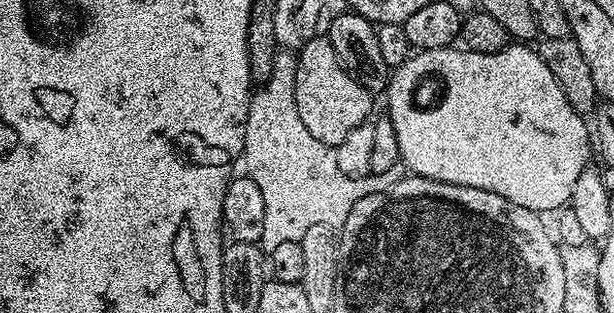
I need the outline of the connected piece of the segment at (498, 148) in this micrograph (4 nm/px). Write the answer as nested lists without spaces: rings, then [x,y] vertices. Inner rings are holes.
[[[451,45],[440,49],[418,51],[411,54],[399,67],[393,68],[389,72],[384,92],[387,109],[385,112],[396,129],[396,141],[400,141],[400,153],[402,154],[401,162],[406,164],[407,172],[452,185],[468,185],[472,189],[488,189],[492,193],[500,193],[500,197],[508,197],[508,201],[512,201],[516,205],[524,205],[524,209],[529,211],[539,213],[551,211],[554,213],[567,206],[572,197],[572,189],[576,185],[576,177],[580,177],[580,173],[584,173],[591,166],[592,131],[587,120],[580,113],[576,113],[576,109],[572,109],[572,105],[568,105],[568,97],[564,97],[564,92],[561,91],[556,77],[552,77],[552,69],[548,69],[548,65],[544,65],[537,50],[530,45],[511,45],[505,47],[500,53],[476,53],[465,49],[457,51],[456,48],[457,46]],[[426,71],[442,71],[442,75],[446,75],[446,83],[450,83],[450,95],[446,95],[446,103],[442,103],[442,107],[438,107],[438,111],[430,111],[426,106],[419,105],[414,97],[416,85],[420,85],[420,81],[426,77]]]

